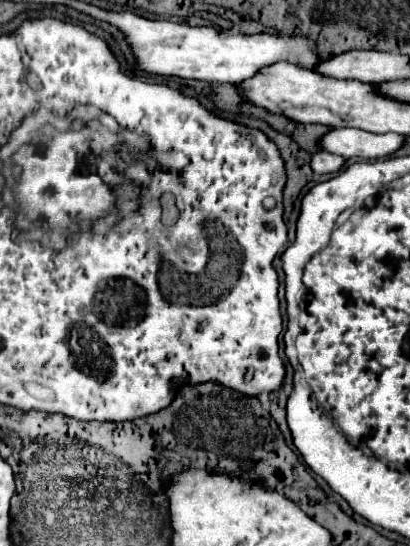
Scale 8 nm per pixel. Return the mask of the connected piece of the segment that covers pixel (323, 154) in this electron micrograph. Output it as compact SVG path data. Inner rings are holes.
M317 151L311 155L311 169L319 175L323 173L337 173L343 165L343 157L339 155L333 155L333 153L327 153L327 151Z

